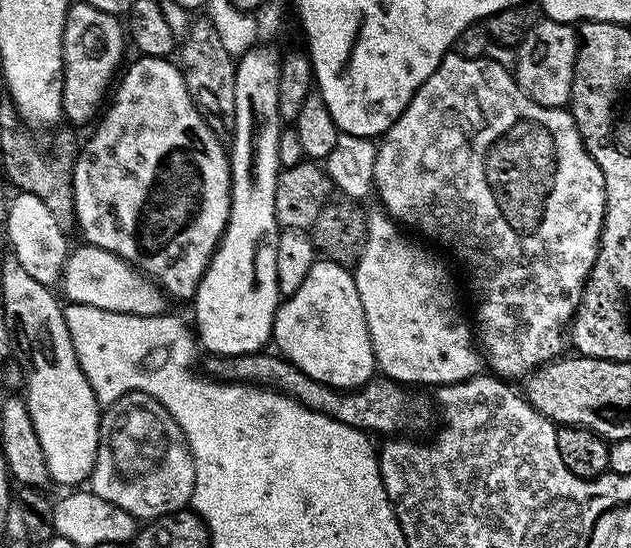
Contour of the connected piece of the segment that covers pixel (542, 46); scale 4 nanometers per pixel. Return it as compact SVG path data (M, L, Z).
M541 17L516 47L518 63L512 66L512 73L519 86L536 104L548 108L566 108L570 105L570 93L574 83L576 52L580 49L578 34L568 22L557 22Z

